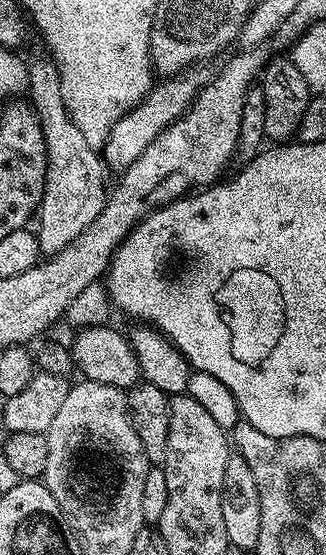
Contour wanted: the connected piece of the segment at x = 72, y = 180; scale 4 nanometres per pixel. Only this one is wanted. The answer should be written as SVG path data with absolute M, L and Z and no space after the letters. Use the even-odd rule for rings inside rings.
M42 55L34 62L31 61L28 66L27 97L32 104L33 112L41 120L41 130L45 140L45 154L47 155L47 175L45 176L41 204L38 205L35 214L35 232L42 254L52 255L63 251L63 247L67 247L67 243L71 243L71 239L75 239L83 230L91 227L91 223L95 223L99 211L103 211L107 196L107 185L105 189L107 166L102 154L98 152L94 145L87 143L87 139L83 139L83 133L75 127L75 123L69 118L69 112L63 103L61 76L53 59Z

